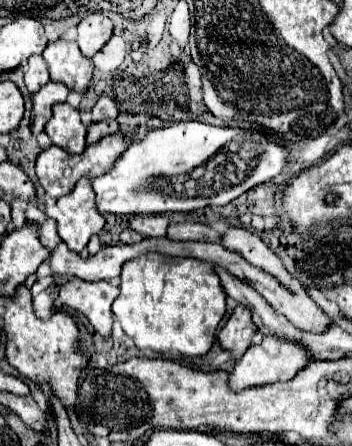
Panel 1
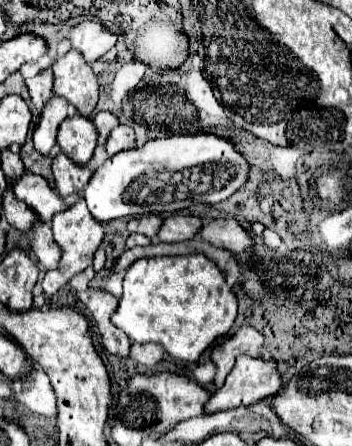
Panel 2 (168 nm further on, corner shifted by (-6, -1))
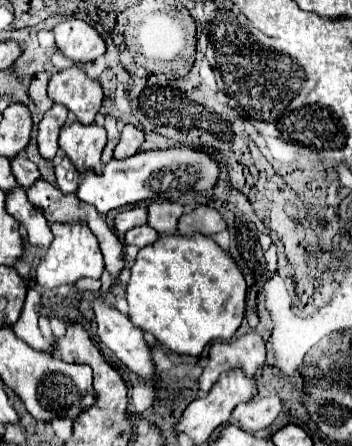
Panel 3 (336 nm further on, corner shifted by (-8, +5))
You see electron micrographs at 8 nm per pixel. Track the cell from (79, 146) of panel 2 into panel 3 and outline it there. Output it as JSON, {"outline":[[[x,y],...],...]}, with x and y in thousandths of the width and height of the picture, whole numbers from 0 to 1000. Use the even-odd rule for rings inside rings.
{"outline":[[[210,274],[199,283],[182,283],[170,296],[170,332],[227,390],[250,381],[261,381],[267,390],[295,386],[295,368],[284,359],[295,327],[301,291],[273,278],[239,283],[227,274]]]}

